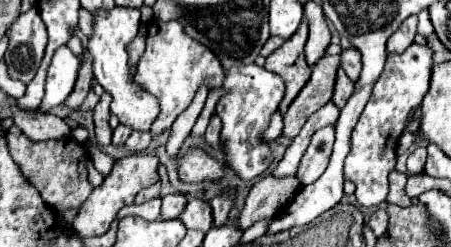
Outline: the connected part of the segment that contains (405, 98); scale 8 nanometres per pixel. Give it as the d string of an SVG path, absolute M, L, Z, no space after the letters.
M410 45L402 55L388 55L378 81L374 83L372 97L366 103L354 131L352 149L344 163L344 177L354 181L356 199L360 205L380 205L388 197L388 173L396 167L396 143L404 131L406 117L412 109L420 107L430 87L432 51L428 45Z

